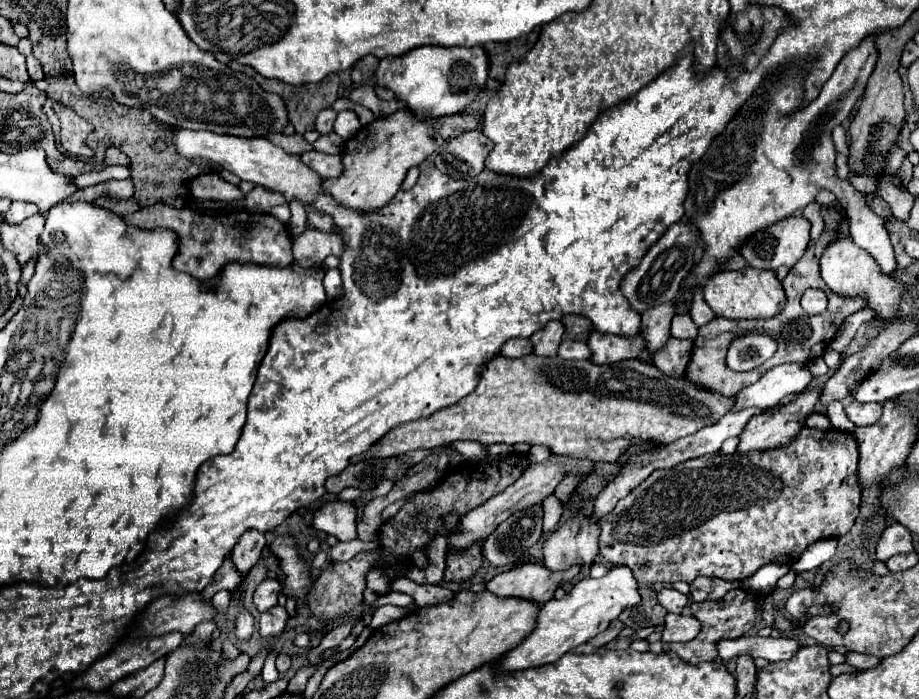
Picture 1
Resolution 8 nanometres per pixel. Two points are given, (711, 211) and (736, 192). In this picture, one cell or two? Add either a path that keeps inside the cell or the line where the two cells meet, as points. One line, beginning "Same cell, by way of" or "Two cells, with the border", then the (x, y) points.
Same cell, by way of (728, 209)

